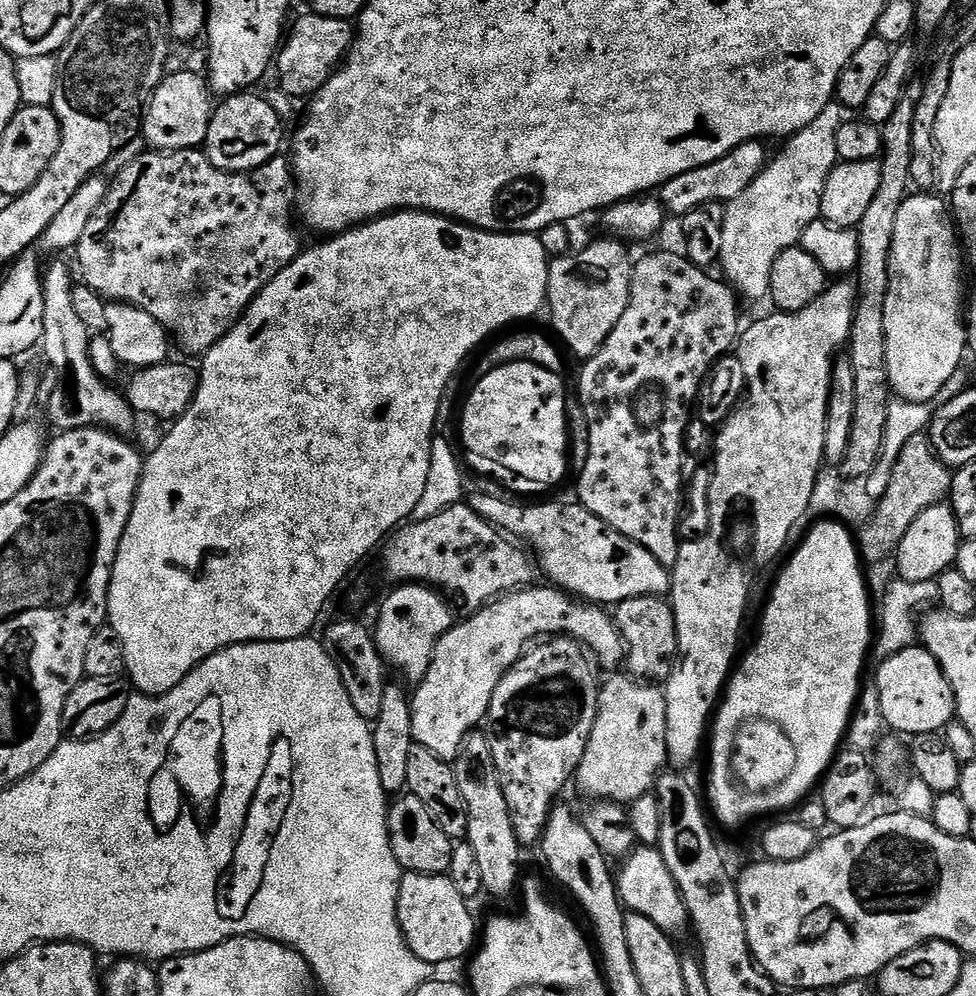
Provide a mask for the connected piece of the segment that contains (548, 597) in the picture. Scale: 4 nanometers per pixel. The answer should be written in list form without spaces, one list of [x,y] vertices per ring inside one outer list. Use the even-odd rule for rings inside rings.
[[[555,586],[536,587],[522,588],[519,592],[510,592],[507,596],[493,600],[480,611],[471,613],[467,617],[469,620],[464,620],[461,624],[460,621],[453,623],[450,631],[438,641],[426,678],[421,684],[415,685],[414,695],[411,697],[412,738],[415,743],[426,746],[426,750],[438,754],[438,758],[455,761],[464,739],[473,735],[474,730],[479,729],[476,728],[479,724],[481,727],[485,723],[494,690],[498,690],[498,682],[502,682],[504,675],[520,661],[529,645],[541,638],[569,636],[571,640],[584,645],[601,669],[616,668],[619,664],[621,667],[626,656],[624,639],[620,637],[615,619],[609,613],[607,616],[603,607],[581,602]]]

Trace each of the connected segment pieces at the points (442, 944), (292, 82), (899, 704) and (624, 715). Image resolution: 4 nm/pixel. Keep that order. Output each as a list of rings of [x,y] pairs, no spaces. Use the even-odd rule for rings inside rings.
[[[409,872],[400,877],[398,890],[400,929],[410,950],[418,954],[418,958],[422,958],[427,964],[439,966],[447,960],[460,960],[464,955],[467,957],[473,951],[478,940],[478,928],[476,932],[476,920],[468,908],[471,908],[469,901],[464,900],[462,894],[458,894],[454,882],[450,882],[447,875],[427,876]]]
[[[314,11],[307,15],[298,17],[293,28],[291,25],[274,61],[274,76],[276,72],[280,79],[279,91],[301,98],[311,98],[324,89],[328,79],[351,52],[354,39],[354,28],[349,21],[319,16]]]
[[[913,646],[894,654],[890,658],[879,661],[880,669],[876,672],[874,687],[878,690],[878,702],[882,702],[882,718],[889,729],[896,732],[905,732],[908,738],[930,734],[940,734],[953,723],[956,716],[956,699],[954,690],[942,670],[942,666],[923,646]]]
[[[631,675],[605,679],[600,685],[598,714],[574,777],[589,801],[610,800],[630,805],[656,787],[663,764],[669,763],[666,746],[666,698],[655,683],[641,682]]]

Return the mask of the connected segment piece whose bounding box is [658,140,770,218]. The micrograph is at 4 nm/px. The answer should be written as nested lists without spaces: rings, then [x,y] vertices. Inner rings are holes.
[[[751,140],[728,152],[722,158],[710,162],[706,166],[698,166],[698,170],[686,170],[686,174],[678,174],[678,178],[670,178],[664,187],[659,189],[658,199],[664,205],[665,213],[683,218],[698,206],[706,206],[706,202],[727,202],[738,198],[754,178],[764,169],[770,159],[770,152],[759,140]]]

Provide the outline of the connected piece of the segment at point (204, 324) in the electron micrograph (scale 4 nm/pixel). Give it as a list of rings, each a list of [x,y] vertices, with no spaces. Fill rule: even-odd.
[[[188,149],[172,153],[148,150],[113,179],[107,197],[90,218],[90,223],[86,226],[85,233],[82,234],[82,238],[77,244],[76,248],[84,252],[84,257],[78,261],[78,267],[80,267],[81,274],[84,275],[81,276],[83,283],[104,297],[105,301],[141,308],[158,320],[174,341],[177,349],[180,347],[182,351],[200,358],[207,354],[237,324],[245,310],[251,306],[252,299],[300,255],[302,245],[300,245],[300,236],[296,233],[296,220],[292,217],[294,214],[297,215],[297,212],[298,185],[287,155],[275,156],[273,160],[266,162],[262,167],[245,174],[218,170],[208,161],[208,157],[201,149]],[[235,252],[241,252],[245,259],[231,259]]]

